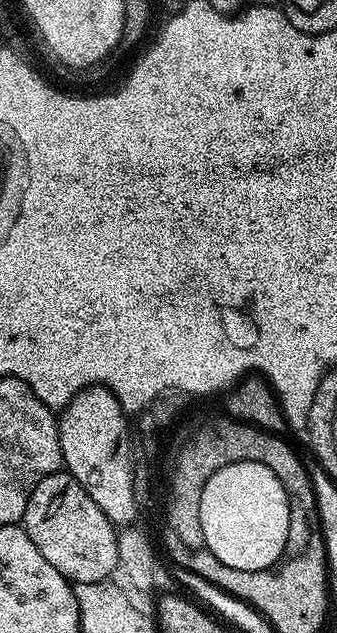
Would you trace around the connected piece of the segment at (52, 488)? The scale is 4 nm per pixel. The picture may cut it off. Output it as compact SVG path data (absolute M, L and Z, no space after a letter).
M68 470L56 471L35 485L27 501L23 526L27 537L35 541L35 549L72 584L108 580L117 565L118 528L105 516L103 509L91 501L83 485L79 485Z

